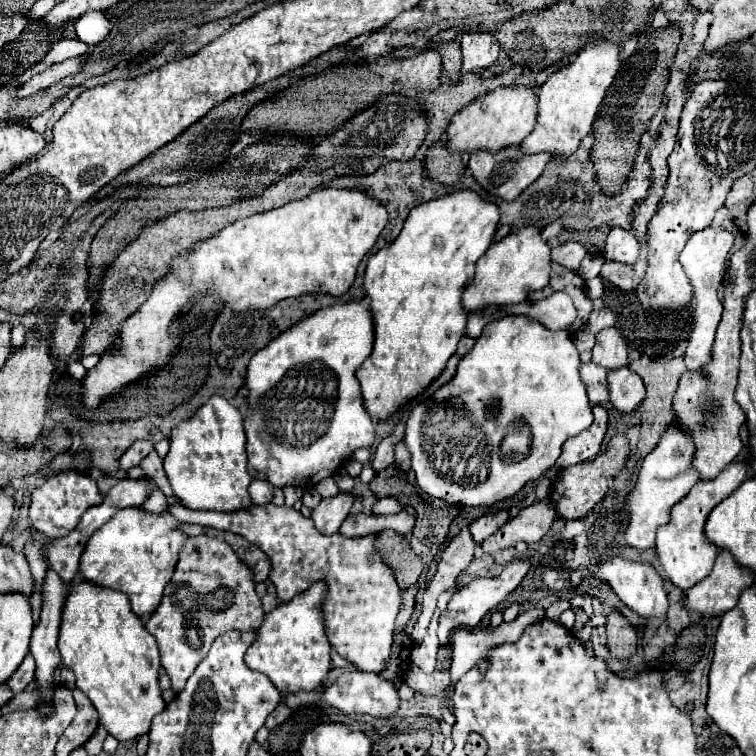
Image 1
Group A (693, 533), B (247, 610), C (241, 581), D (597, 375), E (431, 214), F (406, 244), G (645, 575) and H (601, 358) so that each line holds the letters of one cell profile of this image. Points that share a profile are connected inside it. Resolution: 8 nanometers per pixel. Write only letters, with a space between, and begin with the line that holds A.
A
B C
D
E F
G
H

